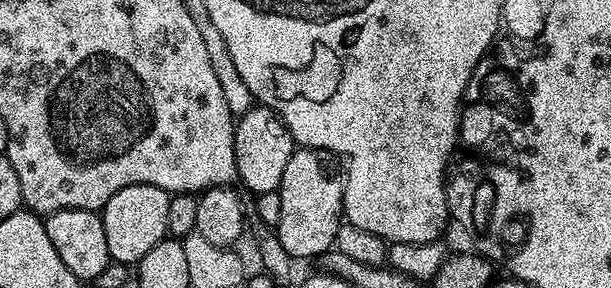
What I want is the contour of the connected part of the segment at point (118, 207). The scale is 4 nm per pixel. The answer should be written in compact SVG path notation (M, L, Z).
M137 184L121 188L103 205L105 241L109 243L112 262L137 264L161 239L168 237L167 217L169 216L169 196L161 188L149 184Z

